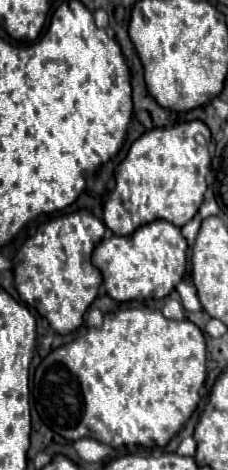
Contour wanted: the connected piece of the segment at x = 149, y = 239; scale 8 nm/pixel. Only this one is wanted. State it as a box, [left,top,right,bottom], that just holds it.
[93,221,187,303]

